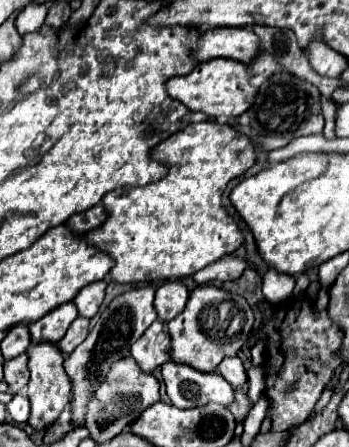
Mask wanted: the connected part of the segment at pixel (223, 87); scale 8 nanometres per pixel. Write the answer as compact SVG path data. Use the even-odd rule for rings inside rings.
M228 58L200 62L188 76L170 78L170 82L166 82L166 88L168 88L168 94L174 100L180 100L188 110L204 112L210 118L218 118L222 114L240 116L252 106L258 94L258 90L250 84L248 66L236 60L228 60Z

